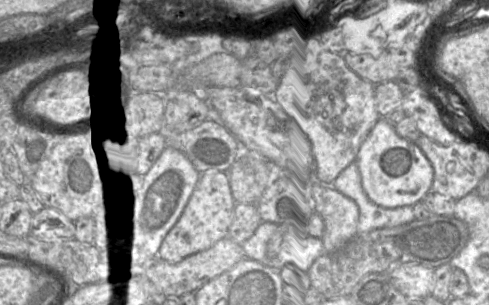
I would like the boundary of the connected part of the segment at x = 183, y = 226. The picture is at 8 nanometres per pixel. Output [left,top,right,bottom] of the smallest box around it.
[158,170,235,263]

